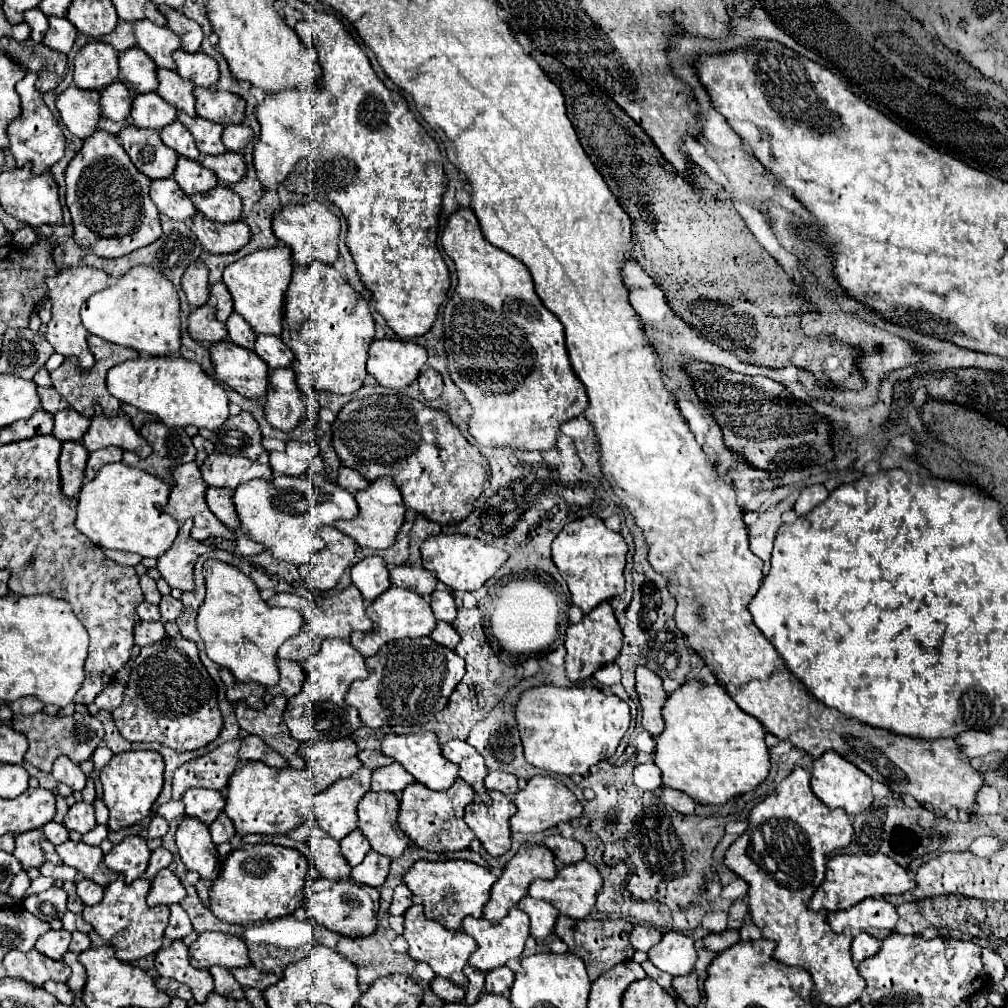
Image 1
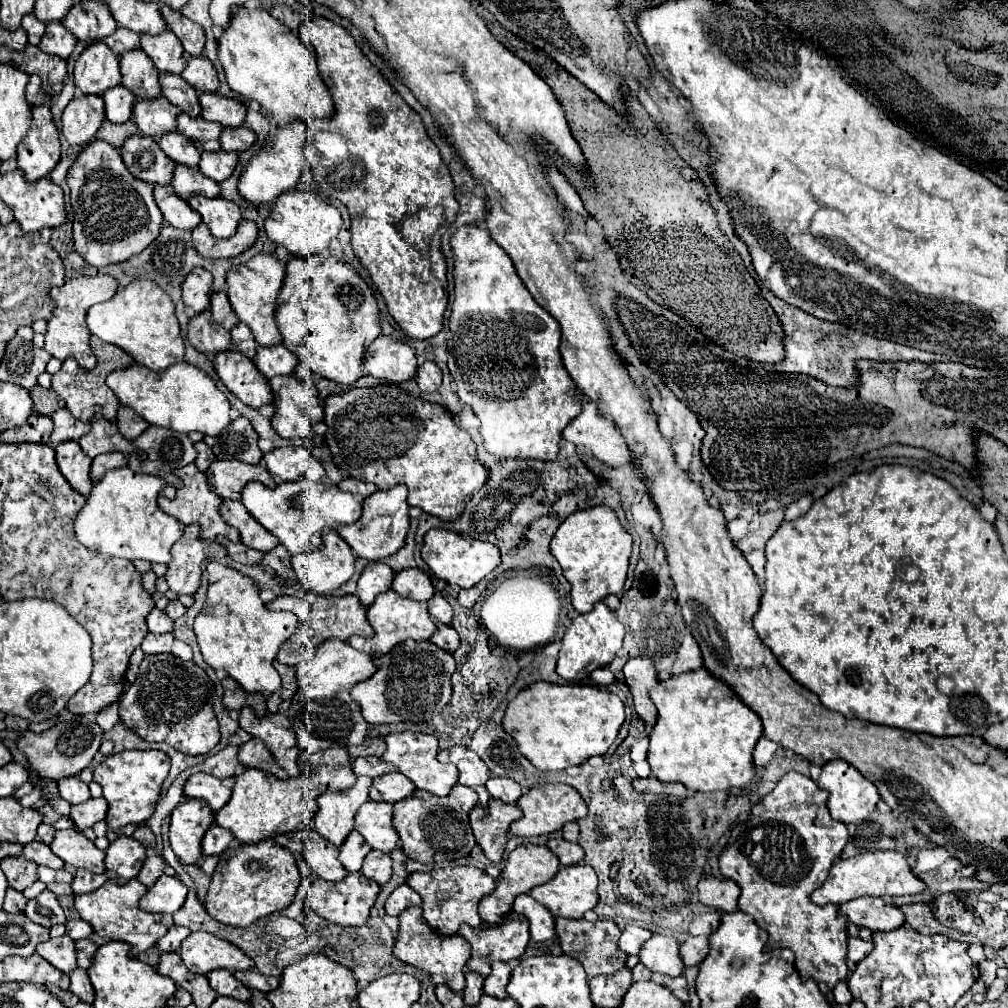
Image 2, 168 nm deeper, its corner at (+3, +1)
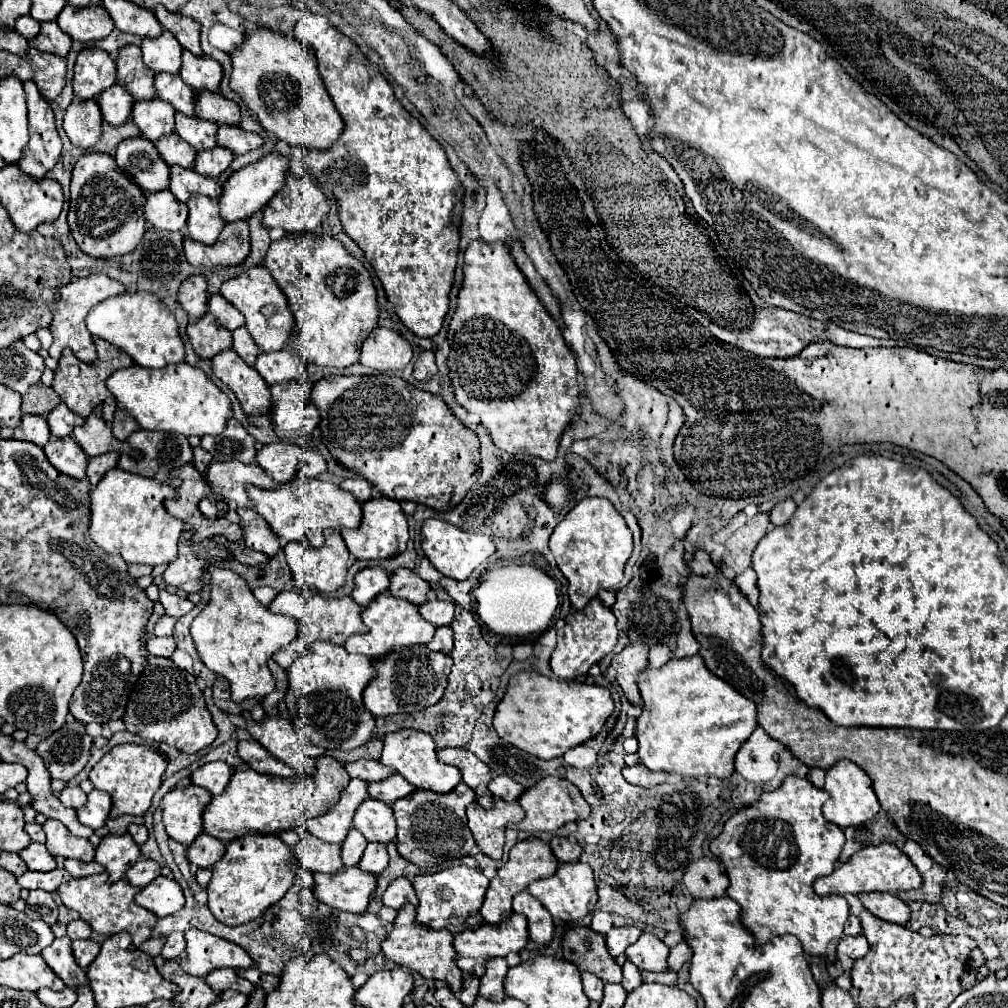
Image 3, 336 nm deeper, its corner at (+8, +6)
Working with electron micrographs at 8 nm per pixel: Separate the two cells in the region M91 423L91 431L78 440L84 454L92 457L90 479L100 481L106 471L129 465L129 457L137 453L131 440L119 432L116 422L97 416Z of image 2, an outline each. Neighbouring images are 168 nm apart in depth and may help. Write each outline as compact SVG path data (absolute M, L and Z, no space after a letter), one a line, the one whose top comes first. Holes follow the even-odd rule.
M97 416L90 423L91 431L78 440L79 446L87 456L95 458L103 453L118 451L130 457L137 453L132 441L119 432L116 422Z
M118 451L103 453L98 457L92 458L90 467L90 479L93 484L100 481L106 471L129 465L129 457Z

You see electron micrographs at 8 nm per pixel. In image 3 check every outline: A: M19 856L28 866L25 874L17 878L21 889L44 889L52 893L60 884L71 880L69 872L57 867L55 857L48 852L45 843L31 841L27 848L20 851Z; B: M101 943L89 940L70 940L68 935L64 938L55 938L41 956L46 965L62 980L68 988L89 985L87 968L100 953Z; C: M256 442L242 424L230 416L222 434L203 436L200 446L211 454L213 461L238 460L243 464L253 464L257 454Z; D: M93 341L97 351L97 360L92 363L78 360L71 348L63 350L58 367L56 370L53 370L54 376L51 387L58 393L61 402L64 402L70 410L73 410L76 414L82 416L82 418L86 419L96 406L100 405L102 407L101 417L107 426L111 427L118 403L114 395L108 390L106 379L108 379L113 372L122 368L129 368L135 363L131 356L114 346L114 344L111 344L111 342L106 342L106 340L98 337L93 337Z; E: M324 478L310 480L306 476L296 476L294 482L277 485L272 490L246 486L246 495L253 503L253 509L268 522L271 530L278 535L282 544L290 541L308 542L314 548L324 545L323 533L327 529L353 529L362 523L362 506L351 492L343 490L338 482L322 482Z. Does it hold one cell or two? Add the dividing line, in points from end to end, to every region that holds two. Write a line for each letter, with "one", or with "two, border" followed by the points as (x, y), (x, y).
A: two, border (57, 867), (50, 871), (28, 870)
B: two, border (72, 941), (70, 946), (73, 958), (86, 971)
C: one
D: one
E: one

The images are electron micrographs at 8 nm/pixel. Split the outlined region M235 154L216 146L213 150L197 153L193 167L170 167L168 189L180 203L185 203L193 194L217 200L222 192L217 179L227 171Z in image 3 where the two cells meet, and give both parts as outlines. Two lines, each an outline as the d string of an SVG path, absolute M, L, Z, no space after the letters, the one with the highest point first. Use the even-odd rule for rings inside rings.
M216 146L213 150L197 153L193 169L211 179L218 179L230 166L235 154L231 150Z
M180 166L170 167L168 189L180 203L188 201L193 194L217 200L222 192L221 184L217 179L198 174L193 167L181 168Z

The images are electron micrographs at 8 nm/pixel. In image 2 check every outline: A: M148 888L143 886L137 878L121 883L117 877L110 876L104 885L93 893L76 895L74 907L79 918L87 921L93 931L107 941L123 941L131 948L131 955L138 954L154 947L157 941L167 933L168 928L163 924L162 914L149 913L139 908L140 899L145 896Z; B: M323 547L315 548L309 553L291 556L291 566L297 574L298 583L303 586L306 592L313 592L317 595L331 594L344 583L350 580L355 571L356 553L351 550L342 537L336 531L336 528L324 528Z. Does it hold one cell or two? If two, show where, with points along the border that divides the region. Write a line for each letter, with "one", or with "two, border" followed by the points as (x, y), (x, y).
A: one
B: one

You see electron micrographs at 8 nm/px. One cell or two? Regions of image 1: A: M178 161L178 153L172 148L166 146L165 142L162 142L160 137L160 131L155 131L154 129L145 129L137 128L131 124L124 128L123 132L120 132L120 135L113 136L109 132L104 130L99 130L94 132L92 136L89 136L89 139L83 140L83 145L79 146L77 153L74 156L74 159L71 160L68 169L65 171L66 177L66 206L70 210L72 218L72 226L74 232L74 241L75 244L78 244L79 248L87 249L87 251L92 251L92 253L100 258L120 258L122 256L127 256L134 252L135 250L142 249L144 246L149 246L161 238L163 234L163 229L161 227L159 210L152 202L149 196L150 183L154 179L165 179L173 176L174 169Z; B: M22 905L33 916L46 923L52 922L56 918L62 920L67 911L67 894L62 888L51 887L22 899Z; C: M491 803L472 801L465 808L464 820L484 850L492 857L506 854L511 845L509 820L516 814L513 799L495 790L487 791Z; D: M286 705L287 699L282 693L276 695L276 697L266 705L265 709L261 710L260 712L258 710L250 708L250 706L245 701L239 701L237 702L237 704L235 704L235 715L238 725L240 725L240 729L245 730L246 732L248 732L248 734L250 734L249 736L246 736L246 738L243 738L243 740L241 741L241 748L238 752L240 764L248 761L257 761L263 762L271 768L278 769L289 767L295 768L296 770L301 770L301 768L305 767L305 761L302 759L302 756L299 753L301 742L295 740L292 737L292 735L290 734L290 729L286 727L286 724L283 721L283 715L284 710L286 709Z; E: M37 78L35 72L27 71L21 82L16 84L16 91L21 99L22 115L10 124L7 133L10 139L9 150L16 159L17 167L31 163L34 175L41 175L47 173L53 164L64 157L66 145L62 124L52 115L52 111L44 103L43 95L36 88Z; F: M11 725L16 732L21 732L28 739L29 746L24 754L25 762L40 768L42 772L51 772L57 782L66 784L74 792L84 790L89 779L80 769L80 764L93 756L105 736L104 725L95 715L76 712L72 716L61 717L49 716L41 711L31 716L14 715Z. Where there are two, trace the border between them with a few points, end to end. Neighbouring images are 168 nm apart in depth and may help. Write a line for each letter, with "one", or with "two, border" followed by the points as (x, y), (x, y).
A: two, border (117, 137), (131, 163), (151, 179)
B: one
C: one
D: two, border (250, 735), (257, 735), (277, 751), (285, 759), (287, 766)
E: one
F: two, border (79, 765), (65, 755), (60, 755), (53, 762), (51, 771)

